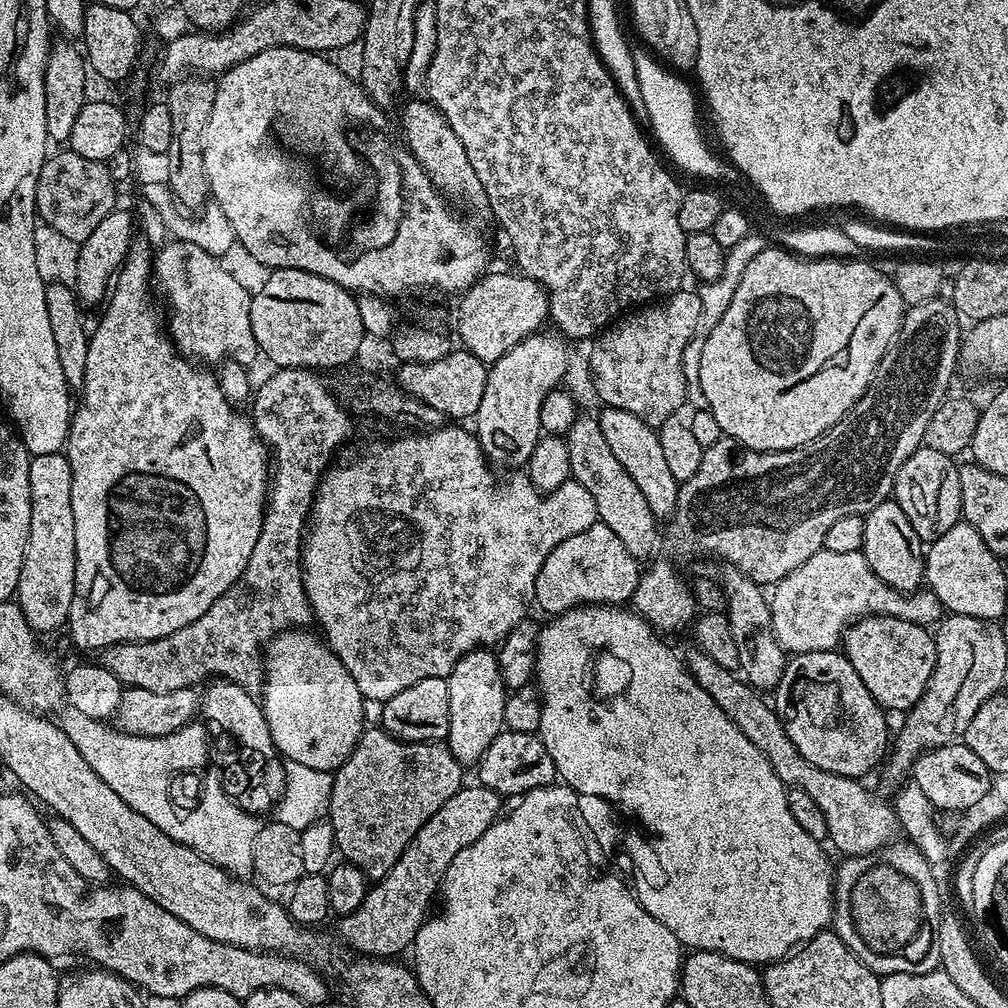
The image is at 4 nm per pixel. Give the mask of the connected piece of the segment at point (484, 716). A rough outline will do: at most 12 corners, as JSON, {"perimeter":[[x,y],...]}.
{"perimeter":[[476,649],[446,679],[448,749],[479,765],[505,731],[497,653]]}

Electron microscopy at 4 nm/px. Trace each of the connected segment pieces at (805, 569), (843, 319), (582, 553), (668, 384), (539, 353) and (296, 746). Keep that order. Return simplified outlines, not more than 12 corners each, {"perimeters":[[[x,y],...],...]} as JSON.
{"perimeters":[[[821,548],[770,592],[785,653],[831,652],[869,614],[932,626],[863,551]],[[765,246],[702,340],[741,449],[819,440],[906,311],[861,258]],[[597,522],[550,550],[534,604],[547,614],[624,606],[641,561]],[[674,291],[595,337],[607,407],[653,426],[685,407],[699,291]],[[533,334],[490,365],[474,417],[493,465],[527,465],[567,346]],[[310,630],[277,632],[262,707],[285,761],[335,773],[366,701]]]}

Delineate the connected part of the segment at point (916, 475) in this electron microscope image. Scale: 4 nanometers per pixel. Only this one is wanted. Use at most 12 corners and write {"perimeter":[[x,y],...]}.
{"perimeter":[[923,446],[892,490],[921,542],[961,523],[960,469]]}

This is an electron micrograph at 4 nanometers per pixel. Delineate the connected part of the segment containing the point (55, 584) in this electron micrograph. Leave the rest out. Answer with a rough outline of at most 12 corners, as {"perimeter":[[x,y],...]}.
{"perimeter":[[63,451],[30,459],[30,538],[15,603],[37,634],[74,602]]}

